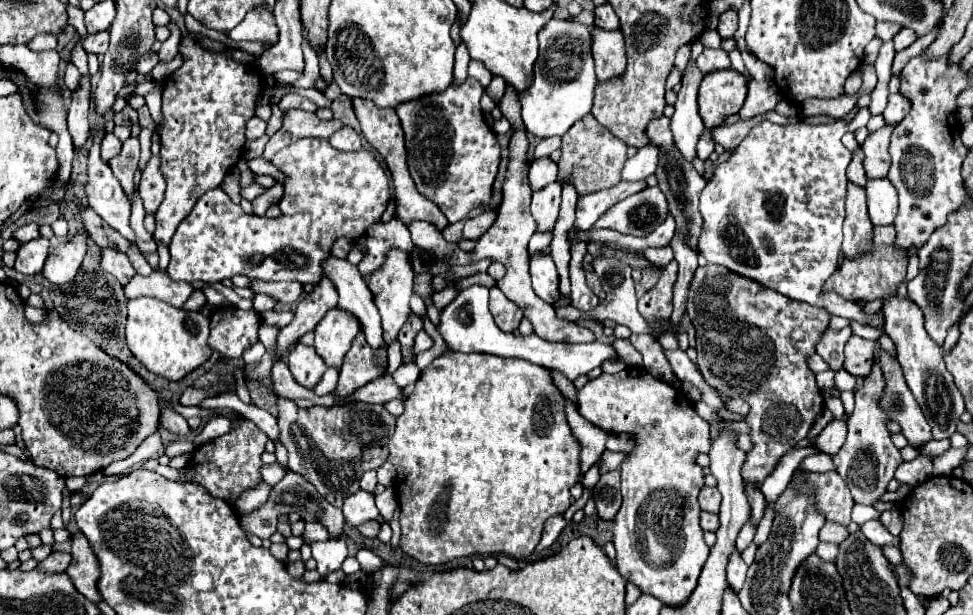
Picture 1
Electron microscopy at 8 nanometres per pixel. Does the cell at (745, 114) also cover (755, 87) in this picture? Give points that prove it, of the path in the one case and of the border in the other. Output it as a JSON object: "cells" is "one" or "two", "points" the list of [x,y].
{"cells":"one","points":[[753,101]]}

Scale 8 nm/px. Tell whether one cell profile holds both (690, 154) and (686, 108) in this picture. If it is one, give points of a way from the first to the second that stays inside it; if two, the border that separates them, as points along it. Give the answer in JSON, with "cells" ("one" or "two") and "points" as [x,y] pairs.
{"cells":"one","points":[[686,133]]}

